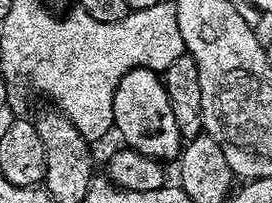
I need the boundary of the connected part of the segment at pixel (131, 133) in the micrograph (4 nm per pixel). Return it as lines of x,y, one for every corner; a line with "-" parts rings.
134,68
121,78
117,90
113,94
114,131
123,135
122,143
128,148
137,150
149,158
160,162
174,161
181,151
181,137
177,130
177,118
173,118
173,106
169,104
169,94
165,90
160,73
152,68

